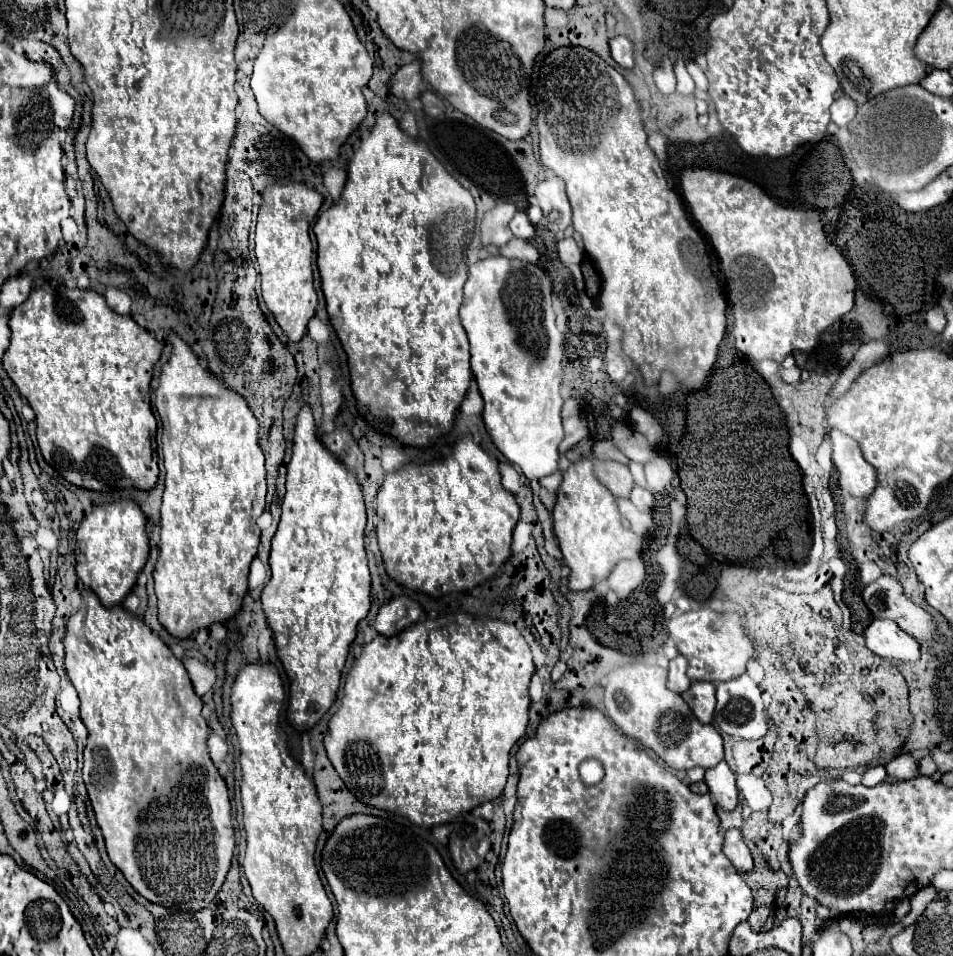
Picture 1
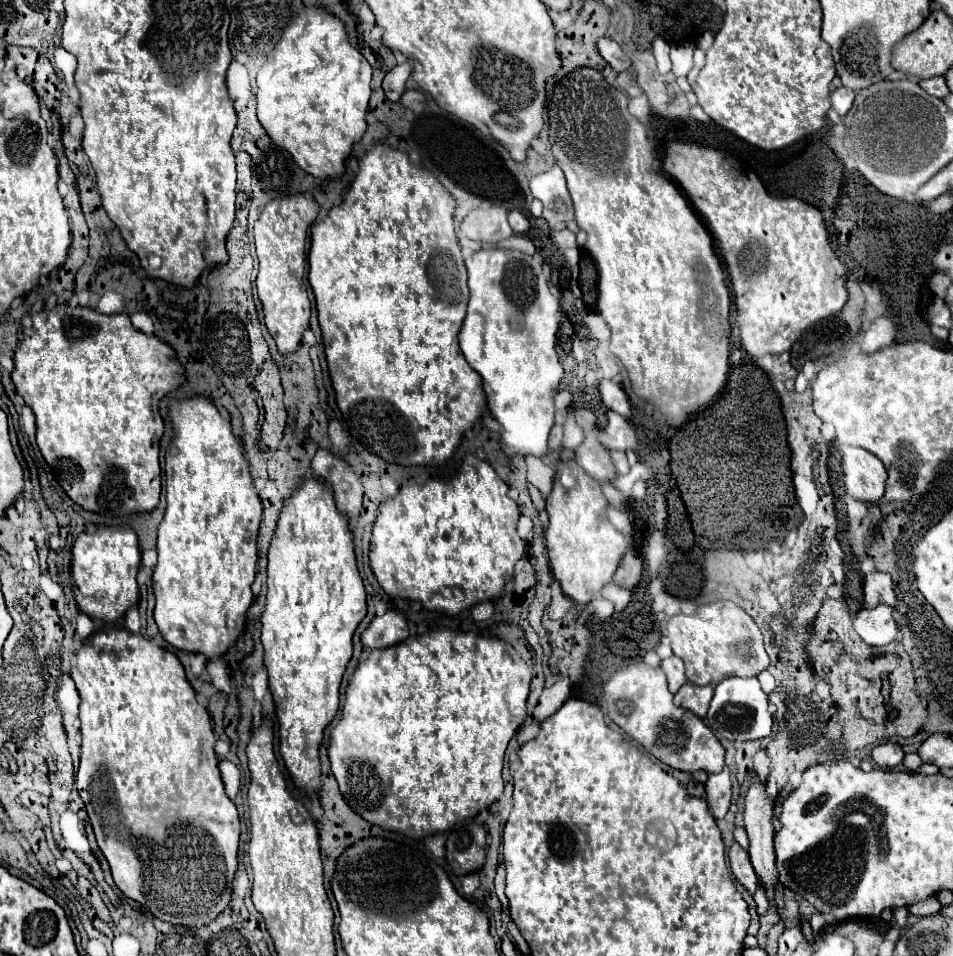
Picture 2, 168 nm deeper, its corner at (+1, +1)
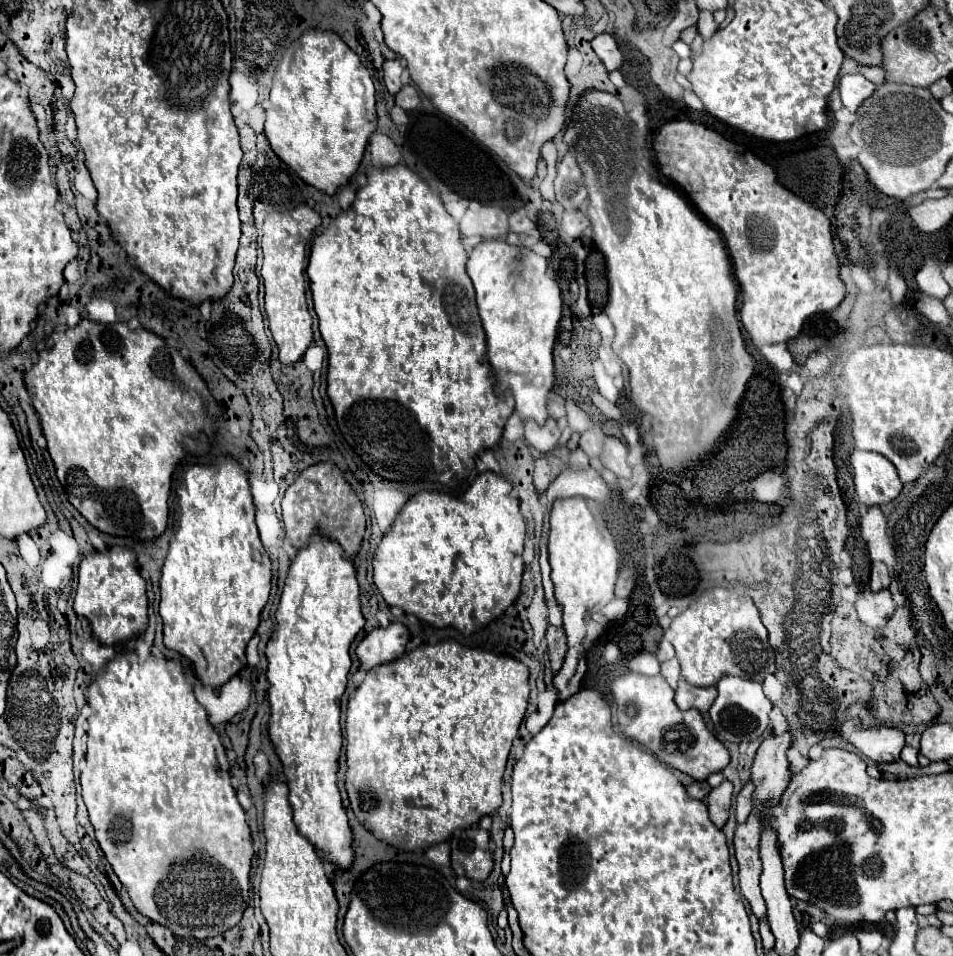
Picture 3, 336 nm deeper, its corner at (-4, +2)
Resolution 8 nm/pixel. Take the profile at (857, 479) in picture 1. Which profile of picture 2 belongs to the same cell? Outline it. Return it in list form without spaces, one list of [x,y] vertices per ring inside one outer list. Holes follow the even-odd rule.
[[[840,447],[846,493],[858,501],[878,501],[886,487],[886,469],[872,453],[860,447]]]

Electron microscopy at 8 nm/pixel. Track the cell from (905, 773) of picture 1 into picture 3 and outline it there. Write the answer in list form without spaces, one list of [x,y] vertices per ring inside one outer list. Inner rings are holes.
[[[851,722],[841,726],[841,736],[849,740],[861,754],[877,764],[889,764],[899,760],[899,752],[905,746],[905,734],[897,728],[857,728]]]

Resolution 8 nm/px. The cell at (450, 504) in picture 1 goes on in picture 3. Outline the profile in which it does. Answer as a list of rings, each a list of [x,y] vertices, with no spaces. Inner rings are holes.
[[[485,472],[485,474],[479,474],[477,480],[461,496],[449,496],[443,492],[425,492],[425,494],[415,494],[401,508],[393,526],[381,538],[381,544],[375,550],[375,556],[373,556],[375,584],[377,584],[379,592],[383,594],[383,600],[389,606],[397,606],[409,614],[415,614],[419,620],[423,620],[431,626],[455,626],[463,634],[473,634],[473,632],[481,630],[483,626],[487,626],[491,620],[495,620],[501,612],[505,612],[505,608],[509,608],[515,602],[515,598],[519,594],[519,586],[521,586],[521,574],[523,574],[523,544],[525,544],[525,518],[519,510],[519,500],[511,494],[511,484],[501,474]]]

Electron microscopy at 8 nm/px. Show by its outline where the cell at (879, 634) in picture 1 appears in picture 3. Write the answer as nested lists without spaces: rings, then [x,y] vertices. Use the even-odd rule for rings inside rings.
[[[863,590],[855,602],[855,608],[857,608],[859,620],[873,630],[885,628],[885,624],[889,622],[889,616],[893,616],[895,612],[895,604],[889,590],[881,590],[881,592]]]

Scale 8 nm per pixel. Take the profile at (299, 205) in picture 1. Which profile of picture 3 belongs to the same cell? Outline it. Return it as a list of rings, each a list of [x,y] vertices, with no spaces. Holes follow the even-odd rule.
[[[299,204],[289,212],[271,212],[263,224],[263,284],[265,284],[265,312],[269,316],[269,328],[273,340],[279,346],[281,364],[293,364],[303,358],[305,350],[313,342],[311,330],[311,314],[307,310],[305,298],[305,278],[303,272],[307,268],[307,244],[313,236],[313,230],[321,224],[319,212],[315,212],[307,204]]]

